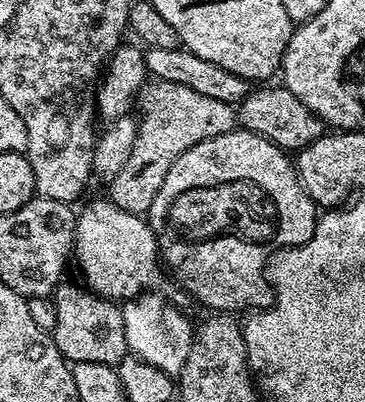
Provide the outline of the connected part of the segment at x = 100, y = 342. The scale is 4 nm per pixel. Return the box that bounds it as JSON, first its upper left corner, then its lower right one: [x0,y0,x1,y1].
[54,283,129,365]

